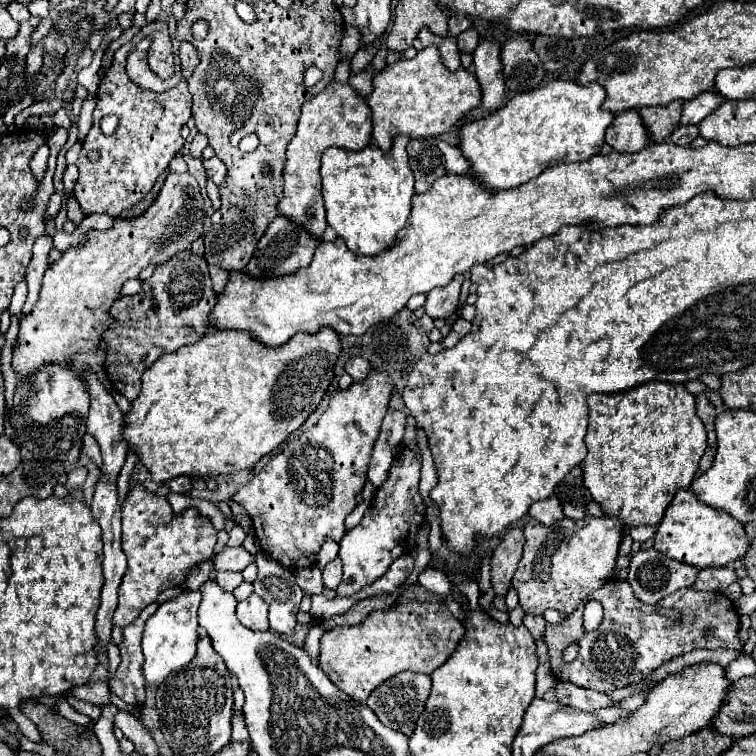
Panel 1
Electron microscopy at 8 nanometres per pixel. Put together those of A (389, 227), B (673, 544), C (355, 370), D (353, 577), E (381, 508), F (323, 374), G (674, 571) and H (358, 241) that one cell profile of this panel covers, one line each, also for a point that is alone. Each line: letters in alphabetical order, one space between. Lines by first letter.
A H
B
C
D E
F
G

